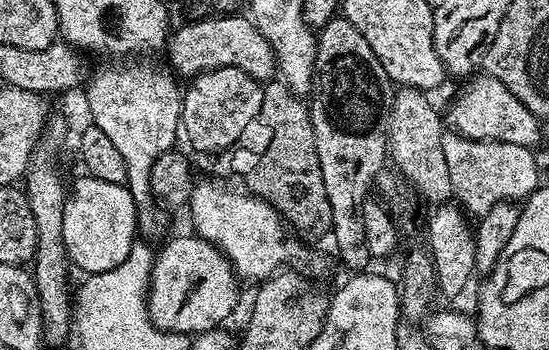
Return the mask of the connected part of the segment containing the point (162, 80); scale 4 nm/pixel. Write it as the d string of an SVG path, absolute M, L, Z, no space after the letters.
M141 59L137 67L105 67L102 71L97 71L93 75L93 80L84 88L85 103L89 106L89 111L93 114L92 126L103 129L107 133L107 138L115 144L115 149L123 156L123 162L127 165L128 189L131 197L137 206L137 229L146 240L154 241L165 231L166 212L159 206L158 200L153 197L151 189L151 165L163 157L163 153L174 150L173 143L179 139L181 126L181 101L183 98L182 84L177 84L172 70L160 67L157 63L152 63L149 59Z

